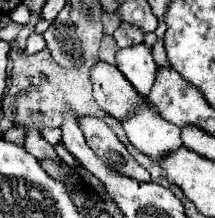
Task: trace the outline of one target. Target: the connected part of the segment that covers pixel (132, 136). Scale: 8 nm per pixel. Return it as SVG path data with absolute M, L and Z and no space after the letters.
M140 95L140 105L132 107L132 111L128 111L128 117L124 117L124 121L120 123L130 143L152 159L158 159L168 151L182 147L180 127L162 119L156 107L152 107L152 103L148 103L144 95Z

